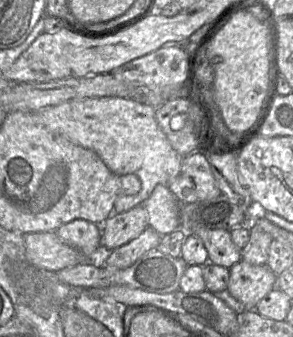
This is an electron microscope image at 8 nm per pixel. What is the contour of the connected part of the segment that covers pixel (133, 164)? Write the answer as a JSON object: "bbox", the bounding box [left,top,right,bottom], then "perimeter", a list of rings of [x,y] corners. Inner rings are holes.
{"bbox":[34,97,183,214],"perimeter":[[[95,97],[63,102],[34,113],[40,114],[50,131],[95,152],[114,174],[135,174],[140,179],[140,191],[117,198],[112,214],[141,205],[157,185],[168,186],[181,171],[183,157],[171,146],[156,121],[156,109],[150,105],[120,97]]]}

